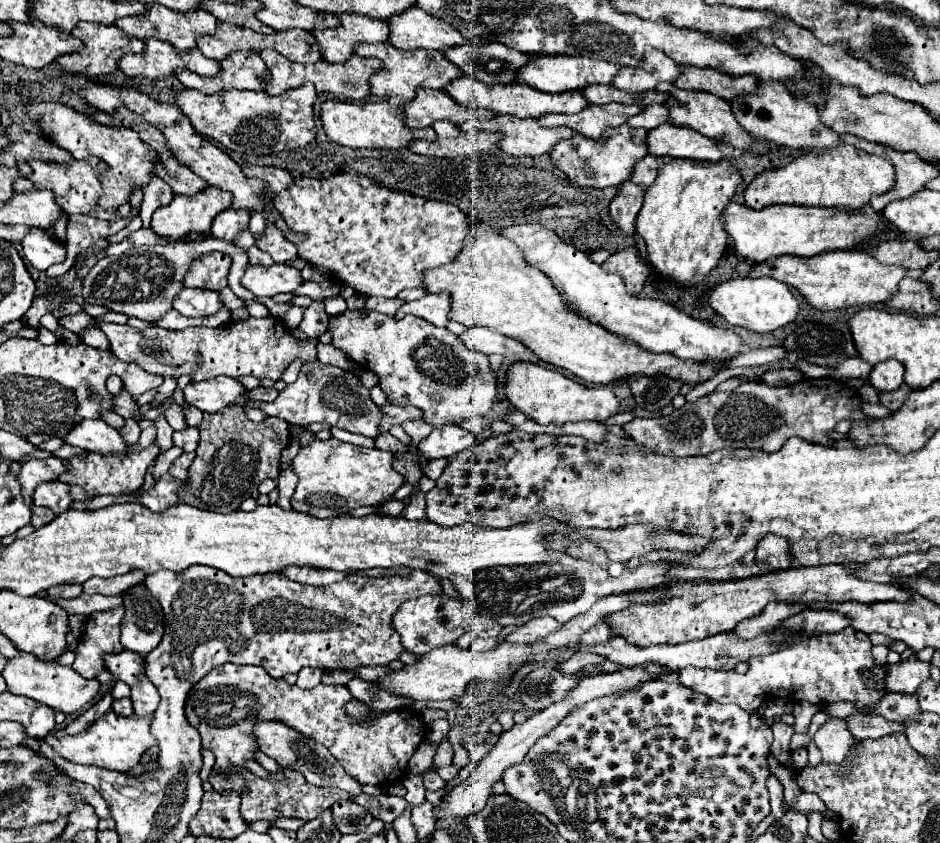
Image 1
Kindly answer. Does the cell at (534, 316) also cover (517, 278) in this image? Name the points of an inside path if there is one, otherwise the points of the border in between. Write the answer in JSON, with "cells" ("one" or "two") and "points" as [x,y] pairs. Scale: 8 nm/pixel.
{"cells":"one","points":[[527,298]]}

